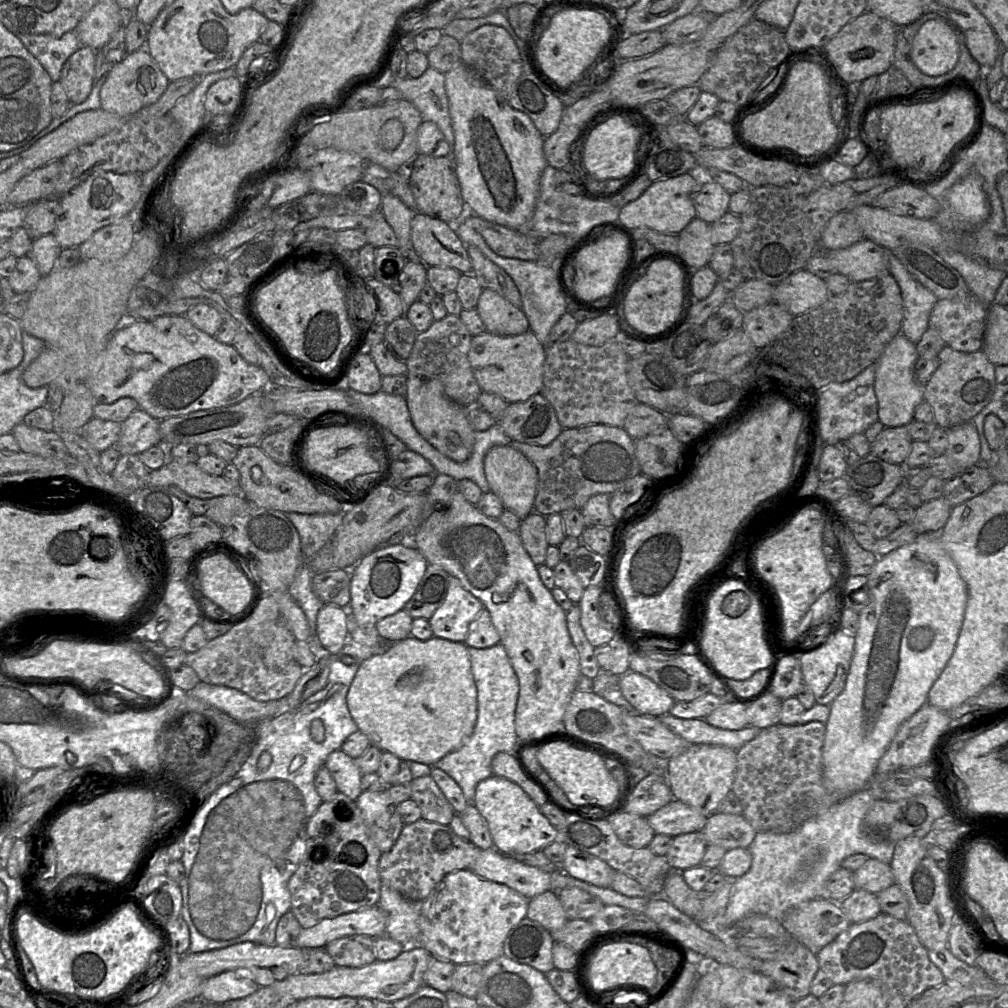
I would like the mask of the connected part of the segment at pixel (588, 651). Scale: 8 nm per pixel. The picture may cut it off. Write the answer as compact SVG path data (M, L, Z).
M575 604L571 610L566 613L566 623L572 642L579 654L579 664L581 674L591 678L596 678L600 670L603 670L594 655L595 647L590 644L585 636L580 623L581 609Z

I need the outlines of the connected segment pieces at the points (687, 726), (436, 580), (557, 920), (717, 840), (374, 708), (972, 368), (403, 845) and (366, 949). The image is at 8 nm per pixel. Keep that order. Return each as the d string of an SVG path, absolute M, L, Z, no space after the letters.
M670 713L658 718L672 732L690 744L721 745L735 750L754 739L761 730L750 725L739 730L727 730L714 727L705 719L683 719Z
M428 564L412 598L403 610L412 618L429 620L443 604L448 587L449 574L438 565Z
M548 890L531 898L526 917L538 922L548 931L557 931L568 921L558 892L553 890Z
M721 811L707 817L701 832L707 844L719 845L726 850L748 848L757 834L742 814Z
M409 636L392 644L384 653L373 655L359 665L347 693L347 706L358 729L368 737L371 745L376 746L381 751L393 753L402 761L416 761L430 766L435 765L445 755L464 746L470 740L475 729L478 714L477 687L471 669L467 645L464 642L452 642L434 636L426 641L420 641Z
M948 346L937 357L940 365L924 385L924 401L933 408L935 423L950 429L971 421L990 403L996 388L995 365L983 351L960 352Z
M420 818L404 825L393 847L381 854L378 863L381 884L386 884L405 898L423 901L448 873L472 870L481 850L459 837L449 825Z
M351 935L335 939L325 946L336 966L363 967L376 960L374 938Z

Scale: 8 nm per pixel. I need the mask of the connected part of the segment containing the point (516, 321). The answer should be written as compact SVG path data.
M483 289L475 307L486 331L498 335L517 335L530 330L522 308L514 306L499 293Z

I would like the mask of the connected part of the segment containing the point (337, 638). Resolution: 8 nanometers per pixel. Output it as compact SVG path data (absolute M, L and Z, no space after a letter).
M324 605L317 614L316 636L330 654L337 654L352 640L347 630L347 616L341 607Z

